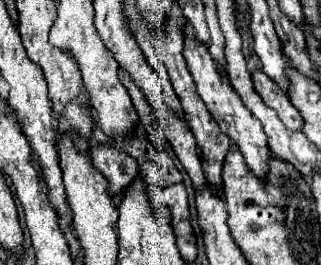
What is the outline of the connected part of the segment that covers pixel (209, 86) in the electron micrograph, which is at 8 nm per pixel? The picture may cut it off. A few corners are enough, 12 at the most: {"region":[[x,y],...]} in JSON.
{"region":[[186,36],[184,58],[220,130],[266,180],[270,148],[260,120]]}

